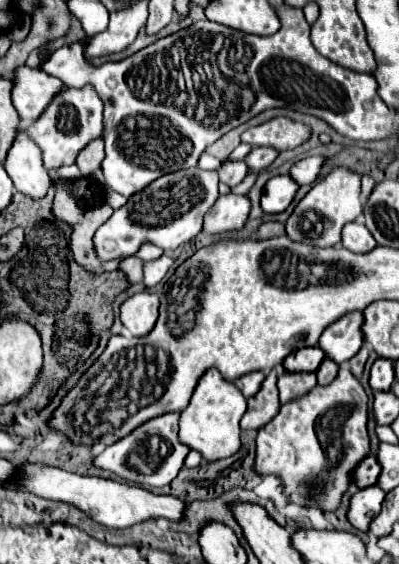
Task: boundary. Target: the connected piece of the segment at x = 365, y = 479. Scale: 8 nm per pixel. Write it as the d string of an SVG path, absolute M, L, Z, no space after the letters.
M365 457L361 463L357 463L357 467L353 469L351 473L351 479L353 479L353 485L363 489L363 487L371 487L377 483L377 477L381 473L381 467L377 463L375 457Z

